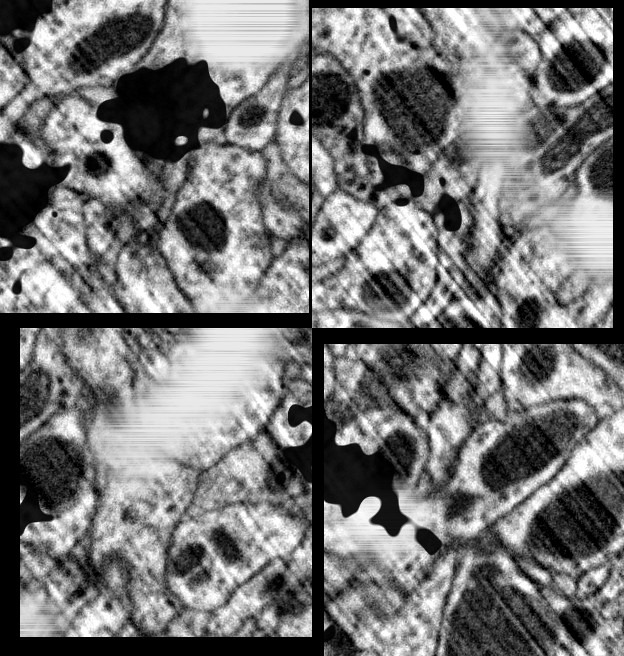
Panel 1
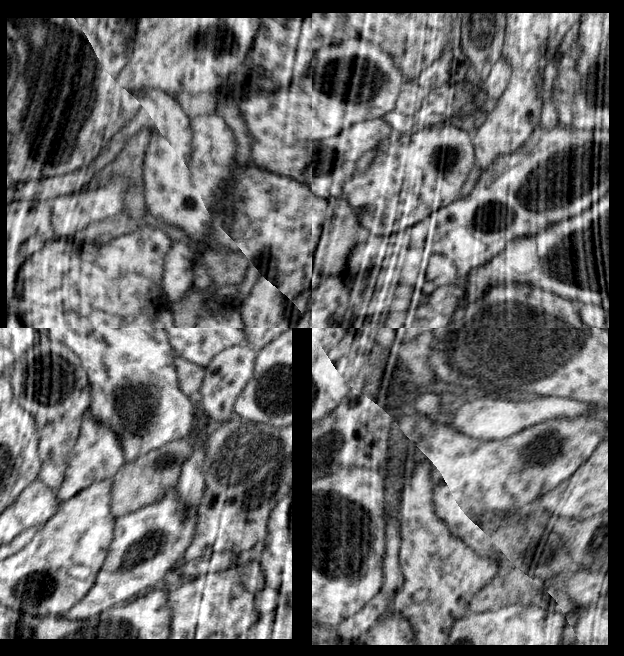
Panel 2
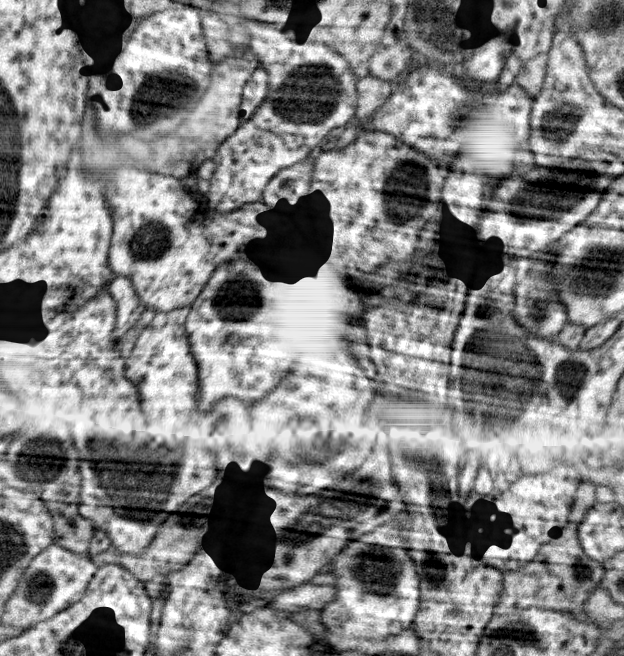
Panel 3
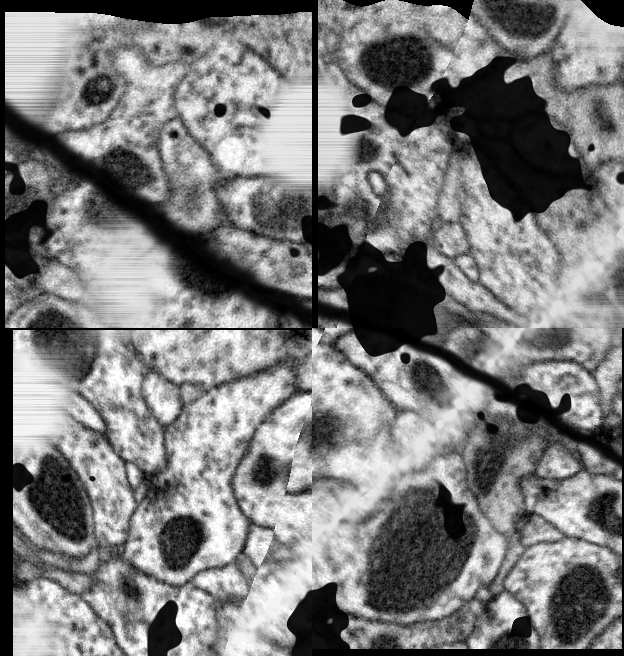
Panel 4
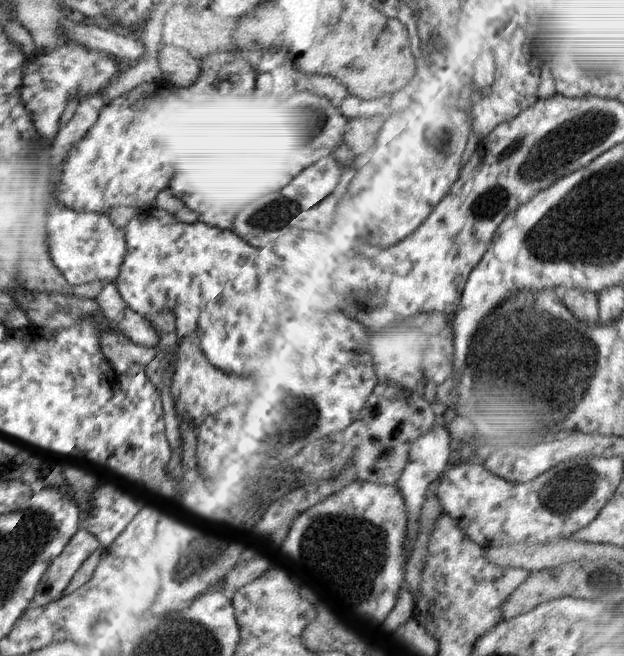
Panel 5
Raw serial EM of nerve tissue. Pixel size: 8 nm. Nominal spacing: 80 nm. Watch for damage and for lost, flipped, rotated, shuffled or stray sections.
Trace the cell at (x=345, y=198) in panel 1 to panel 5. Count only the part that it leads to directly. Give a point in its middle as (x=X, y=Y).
(x=55, y=579)

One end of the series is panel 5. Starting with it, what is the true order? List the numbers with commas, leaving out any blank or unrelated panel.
5, 2, 1, 3, 4

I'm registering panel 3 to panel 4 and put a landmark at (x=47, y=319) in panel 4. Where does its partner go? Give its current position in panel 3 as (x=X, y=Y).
(x=338, y=79)

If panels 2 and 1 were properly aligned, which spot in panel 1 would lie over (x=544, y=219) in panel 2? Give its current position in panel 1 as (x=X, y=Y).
(x=513, y=492)

